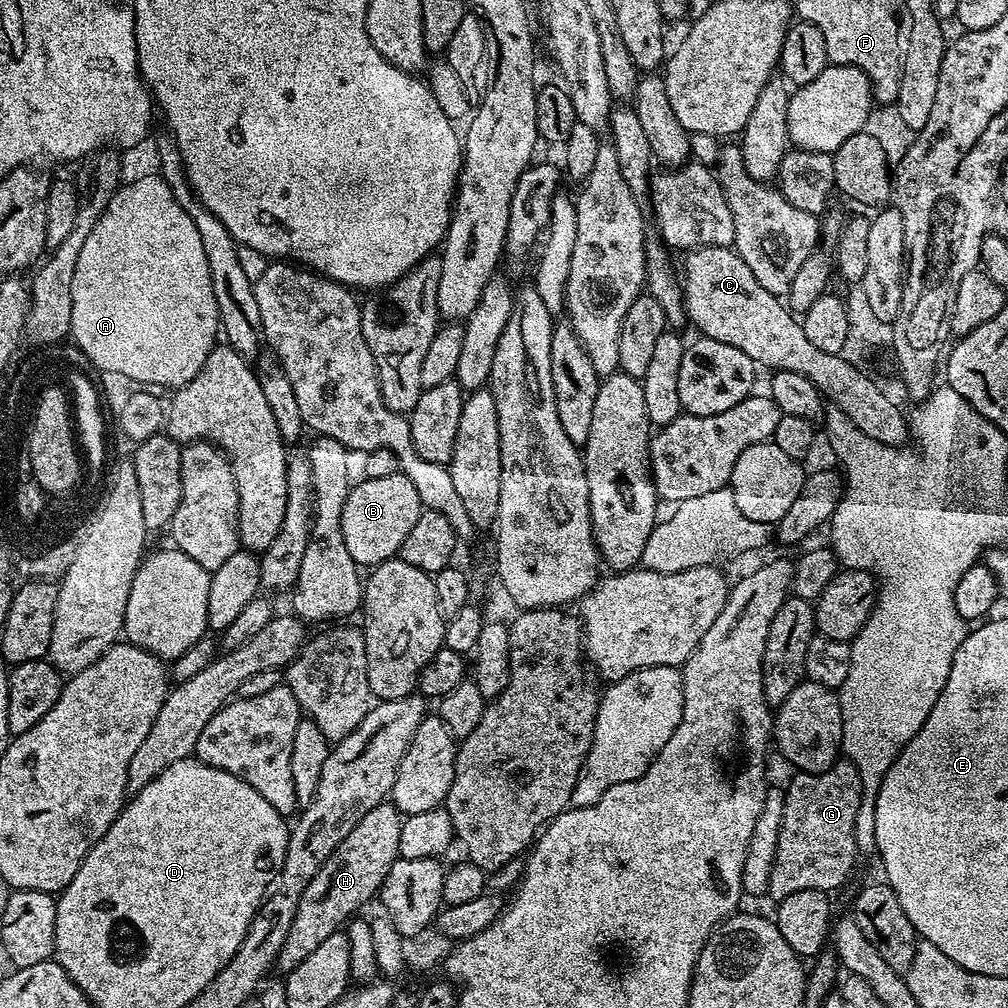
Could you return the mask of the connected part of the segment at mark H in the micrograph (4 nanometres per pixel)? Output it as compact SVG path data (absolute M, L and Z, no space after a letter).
M385 802L374 806L363 815L350 834L339 842L337 848L323 862L310 884L303 891L298 902L297 913L286 934L286 942L280 951L278 968L284 974L292 972L298 962L310 958L314 949L330 934L341 931L348 921L357 915L360 907L371 905L374 897L384 884L386 874L390 874L390 866L400 859L398 838L402 838L402 814L396 805Z

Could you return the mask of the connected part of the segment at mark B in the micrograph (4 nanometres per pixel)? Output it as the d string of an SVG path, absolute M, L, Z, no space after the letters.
M403 472L386 474L386 478L364 478L361 484L353 483L349 490L349 497L342 509L342 535L343 541L357 566L375 566L393 559L399 553L407 534L418 522L422 505L418 498L418 490L414 490L414 482L406 478Z

